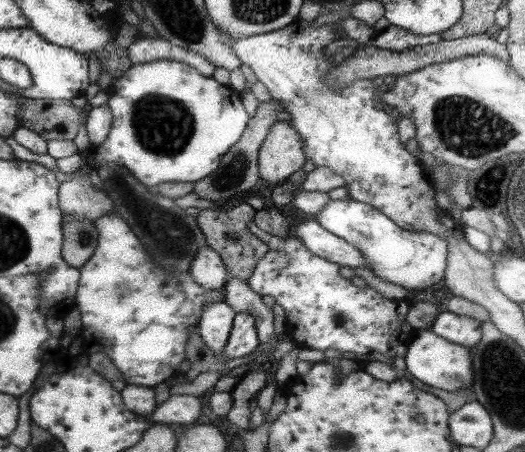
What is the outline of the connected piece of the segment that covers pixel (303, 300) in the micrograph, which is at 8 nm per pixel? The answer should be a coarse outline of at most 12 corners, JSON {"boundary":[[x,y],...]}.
{"boundary":[[296,236],[247,285],[300,348],[405,356],[410,301],[354,286]]}

